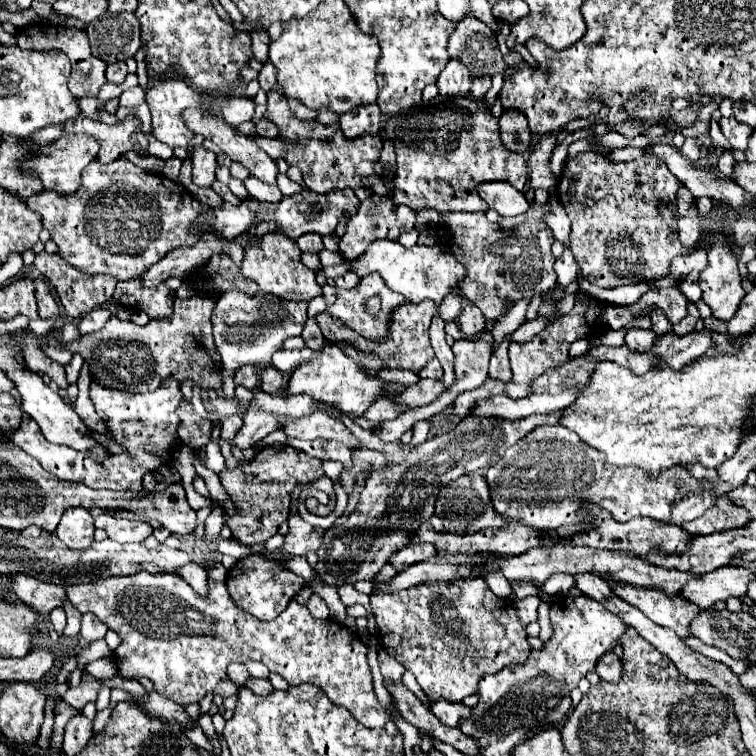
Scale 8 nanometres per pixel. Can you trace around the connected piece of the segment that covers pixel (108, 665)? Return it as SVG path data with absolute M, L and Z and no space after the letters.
M108 656L88 663L84 670L97 679L111 678L117 673L117 667L112 657Z

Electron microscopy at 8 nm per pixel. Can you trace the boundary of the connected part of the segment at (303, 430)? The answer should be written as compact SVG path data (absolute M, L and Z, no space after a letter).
M314 412L306 418L290 420L290 424L284 424L282 430L286 432L288 438L300 438L300 440L316 440L316 438L326 438L326 440L338 440L346 444L348 448L358 448L358 438L348 432L348 428L330 418L326 412Z

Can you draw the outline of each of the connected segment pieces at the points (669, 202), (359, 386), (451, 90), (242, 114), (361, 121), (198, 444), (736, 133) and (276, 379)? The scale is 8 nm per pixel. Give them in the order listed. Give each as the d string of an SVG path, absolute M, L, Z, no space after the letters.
M582 152L564 164L556 192L572 222L570 250L590 284L616 288L668 276L670 262L676 256L696 252L706 244L700 238L692 250L682 246L678 228L668 226L660 216L660 202L676 214L676 192L680 186L682 182L654 155L608 164L598 153Z
M326 344L324 350L320 354L314 356L314 360L300 364L290 380L288 386L282 394L286 396L296 396L296 394L308 394L312 400L316 400L318 406L324 408L336 408L344 414L354 414L354 416L362 416L366 412L366 408L380 396L386 394L390 390L390 384L368 376L366 372L362 372L356 362L352 358L348 358L340 346L336 344Z
M450 60L446 68L440 72L436 84L442 96L464 96L470 90L472 76L470 70L460 60Z
M232 96L228 100L222 100L222 108L220 108L220 116L228 122L228 124L244 124L250 122L254 118L254 100L248 96Z
M376 104L358 106L340 116L340 128L346 138L356 138L362 134L378 134L380 130L380 108Z
M202 418L200 422L182 422L182 426L178 428L178 436L182 444L190 446L192 450L204 448L210 442L210 432L212 432L212 424Z
M730 116L730 118L722 118L720 120L720 130L722 130L722 134L726 136L726 140L730 142L732 148L746 150L746 140L752 134L752 128L750 126L740 124L734 116Z
M266 366L260 370L260 390L262 392L268 392L268 394L274 394L274 392L280 392L282 390L282 384L284 384L284 378L282 374L274 368L274 366Z

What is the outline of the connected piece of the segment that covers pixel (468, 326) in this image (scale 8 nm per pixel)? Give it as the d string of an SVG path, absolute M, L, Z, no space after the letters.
M466 304L458 316L458 326L464 338L474 340L474 336L480 336L482 330L486 330L488 320L482 316L482 312L478 312L478 308L474 308L474 304Z

